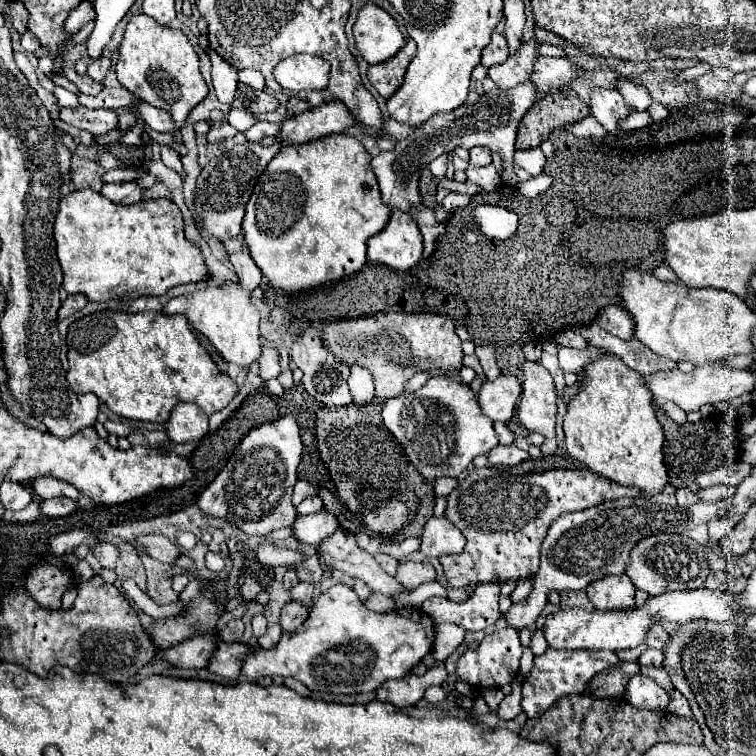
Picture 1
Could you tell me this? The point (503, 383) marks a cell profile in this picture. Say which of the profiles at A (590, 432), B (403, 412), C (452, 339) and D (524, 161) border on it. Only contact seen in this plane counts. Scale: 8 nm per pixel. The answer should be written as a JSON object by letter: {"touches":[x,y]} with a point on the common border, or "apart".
{"A":"apart","B":{"touches":[482,410]},"C":"apart","D":"apart"}

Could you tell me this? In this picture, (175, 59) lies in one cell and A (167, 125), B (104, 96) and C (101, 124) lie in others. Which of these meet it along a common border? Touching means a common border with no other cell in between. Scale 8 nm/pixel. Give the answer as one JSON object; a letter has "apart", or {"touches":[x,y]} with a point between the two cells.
{"A":{"touches":[162,109]},"B":{"touches":[132,93]},"C":"apart"}

